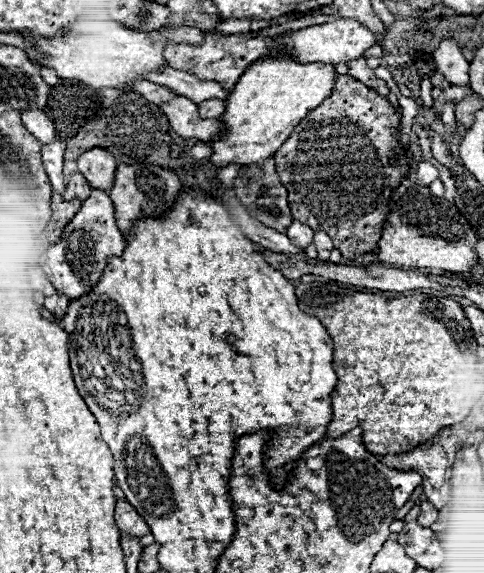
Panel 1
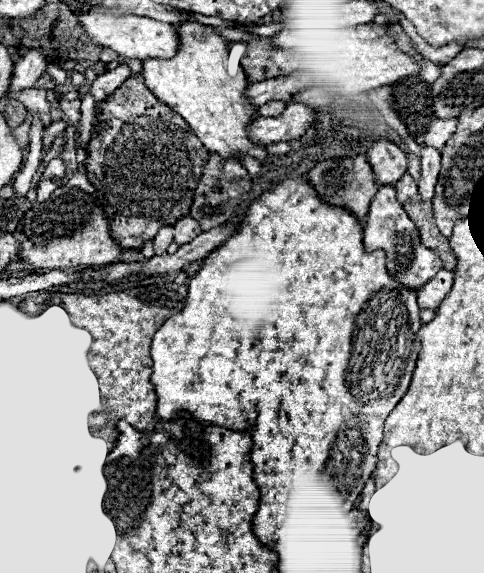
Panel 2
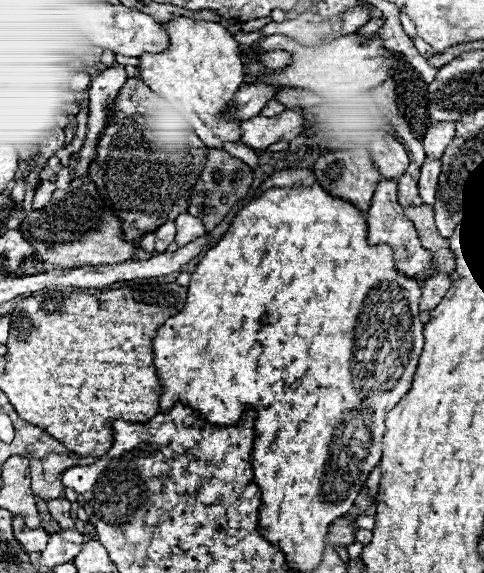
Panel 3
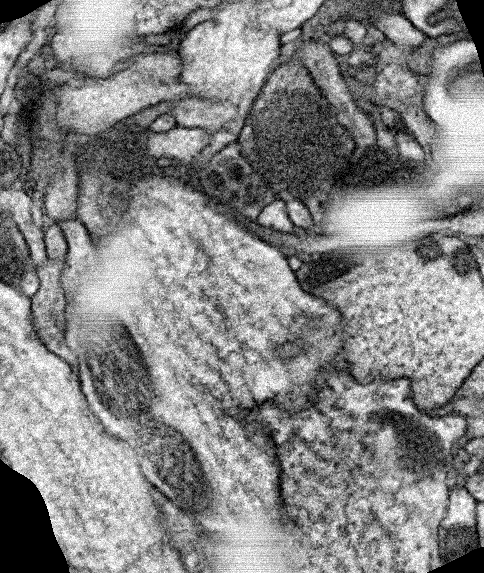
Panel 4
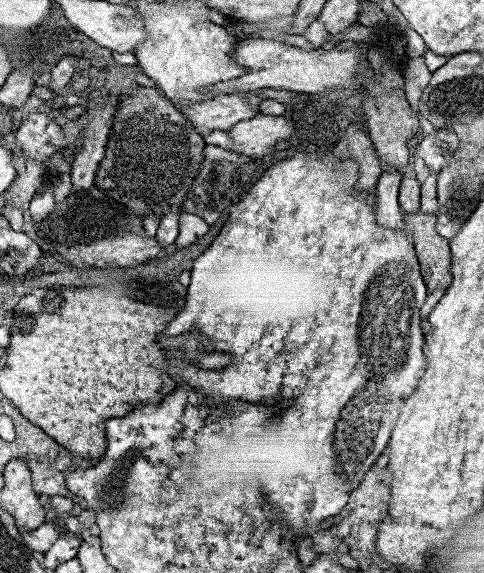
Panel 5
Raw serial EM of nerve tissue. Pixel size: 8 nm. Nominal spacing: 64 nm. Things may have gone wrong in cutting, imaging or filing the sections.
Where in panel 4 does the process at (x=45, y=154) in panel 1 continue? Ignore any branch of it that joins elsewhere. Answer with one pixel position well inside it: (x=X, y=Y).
(x=34, y=237)

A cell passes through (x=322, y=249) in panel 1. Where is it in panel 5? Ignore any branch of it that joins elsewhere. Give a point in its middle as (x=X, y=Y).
(x=169, y=229)

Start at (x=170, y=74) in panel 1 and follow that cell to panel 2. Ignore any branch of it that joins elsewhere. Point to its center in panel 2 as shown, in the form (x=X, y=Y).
(x=258, y=94)

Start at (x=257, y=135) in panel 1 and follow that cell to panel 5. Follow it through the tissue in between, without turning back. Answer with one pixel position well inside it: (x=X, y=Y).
(x=184, y=52)

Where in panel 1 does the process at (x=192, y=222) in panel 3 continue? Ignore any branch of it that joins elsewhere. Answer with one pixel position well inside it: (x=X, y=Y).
(x=299, y=234)

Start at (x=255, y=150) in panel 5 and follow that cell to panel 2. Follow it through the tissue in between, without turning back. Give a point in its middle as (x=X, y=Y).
(x=295, y=120)

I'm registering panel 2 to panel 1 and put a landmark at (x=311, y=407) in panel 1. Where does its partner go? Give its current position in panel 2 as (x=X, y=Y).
(x=172, y=407)

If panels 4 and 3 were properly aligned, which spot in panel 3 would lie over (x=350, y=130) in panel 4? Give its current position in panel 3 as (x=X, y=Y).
(x=94, y=166)

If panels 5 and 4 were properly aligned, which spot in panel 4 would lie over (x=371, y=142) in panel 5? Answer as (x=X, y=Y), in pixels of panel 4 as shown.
(x=77, y=183)

